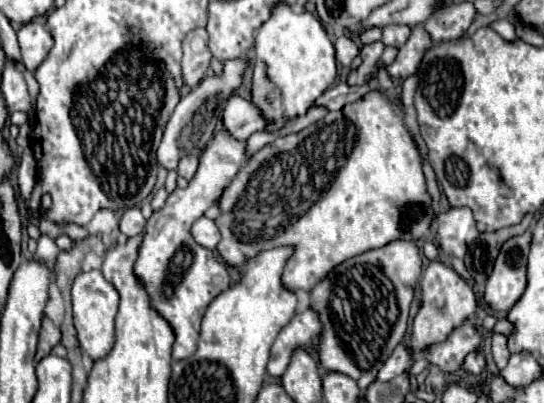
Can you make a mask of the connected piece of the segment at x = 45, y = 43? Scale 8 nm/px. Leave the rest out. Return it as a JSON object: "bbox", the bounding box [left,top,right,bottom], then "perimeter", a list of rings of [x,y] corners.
{"bbox":[17,21,53,71],"perimeter":[[[29,21],[17,31],[17,37],[21,47],[21,61],[29,71],[35,71],[51,51],[53,37],[49,29],[37,21]]]}

